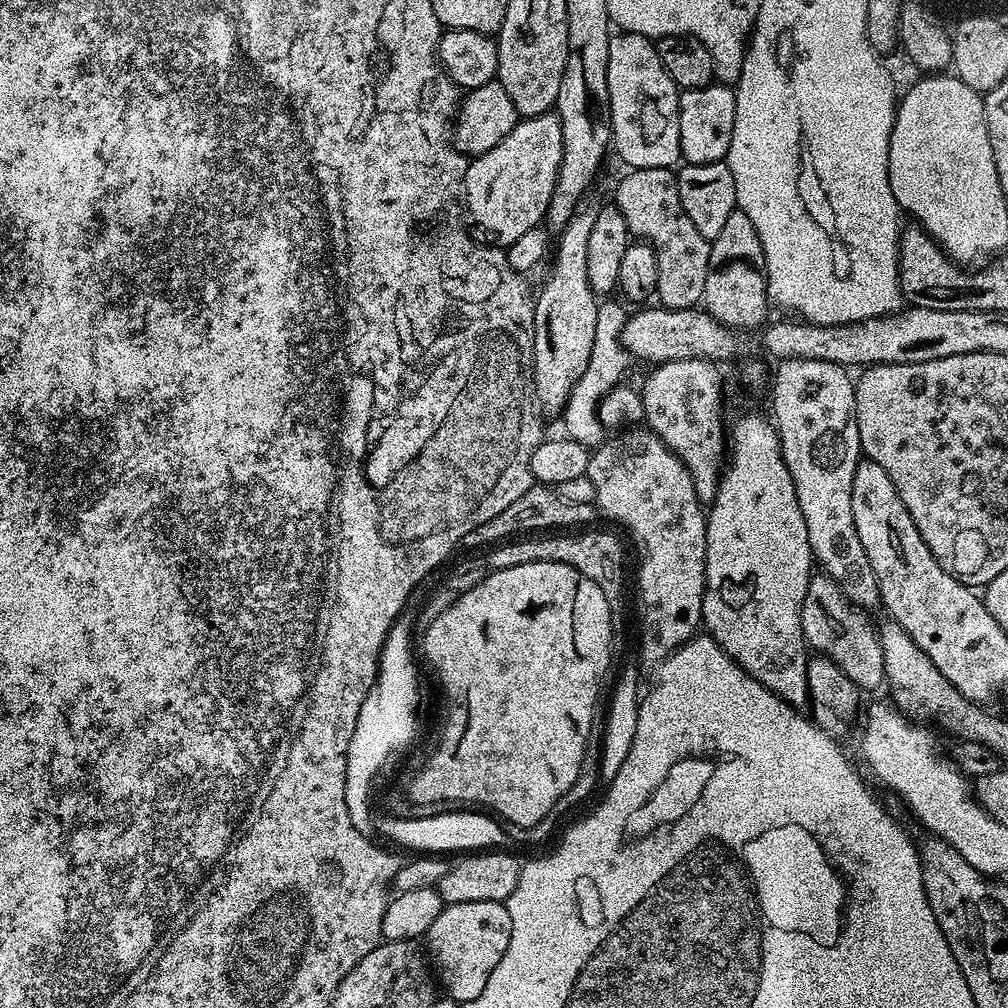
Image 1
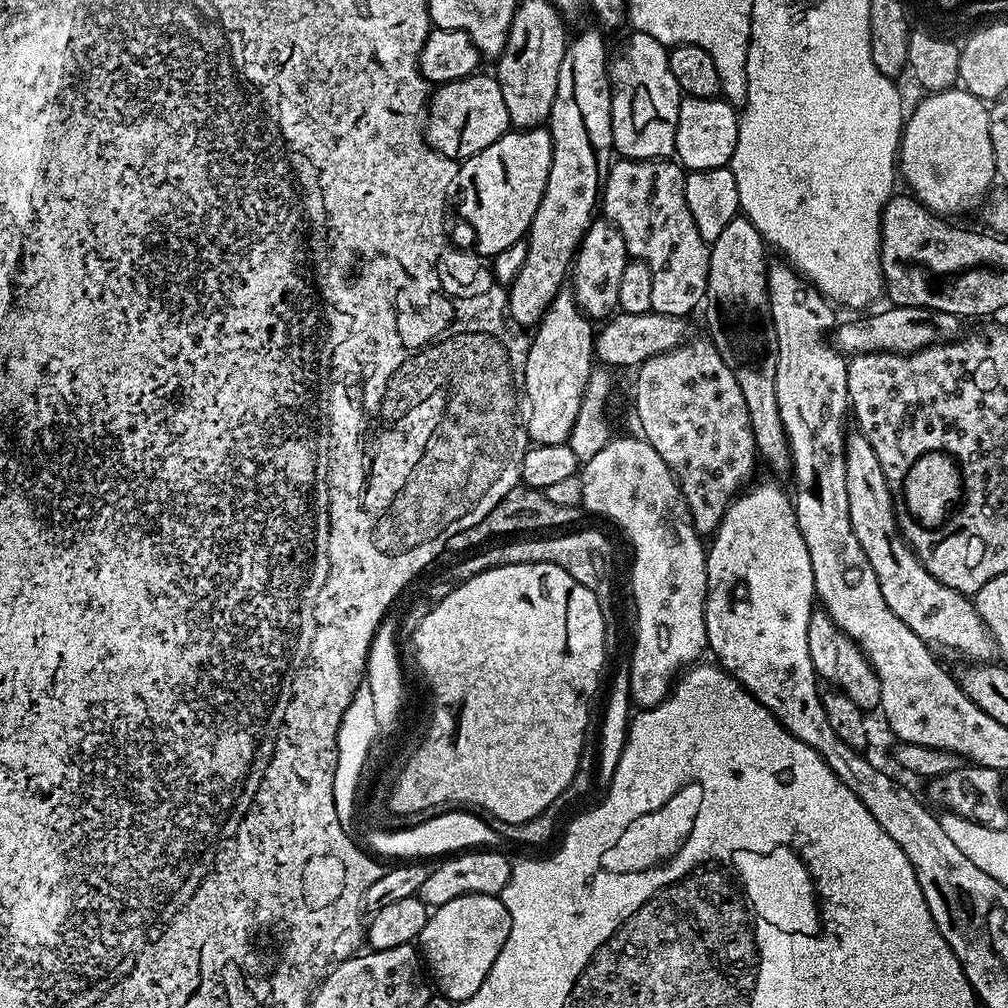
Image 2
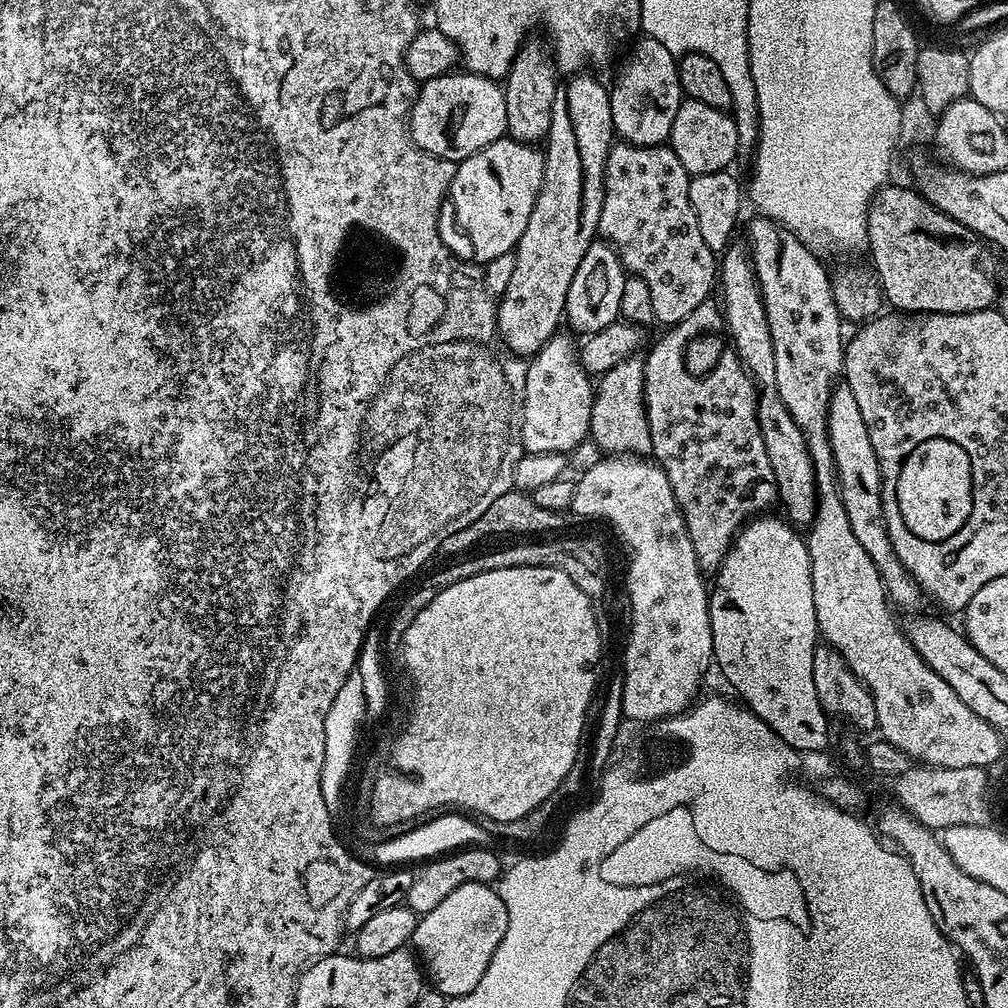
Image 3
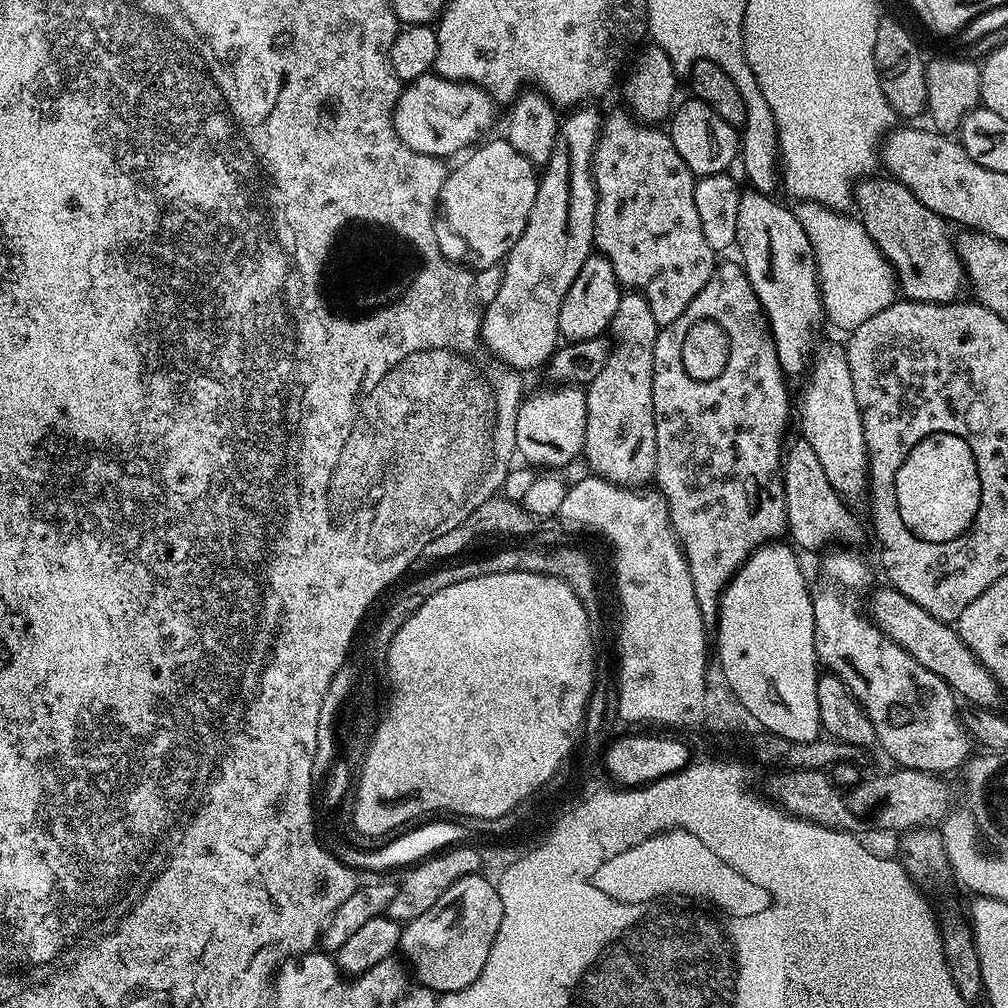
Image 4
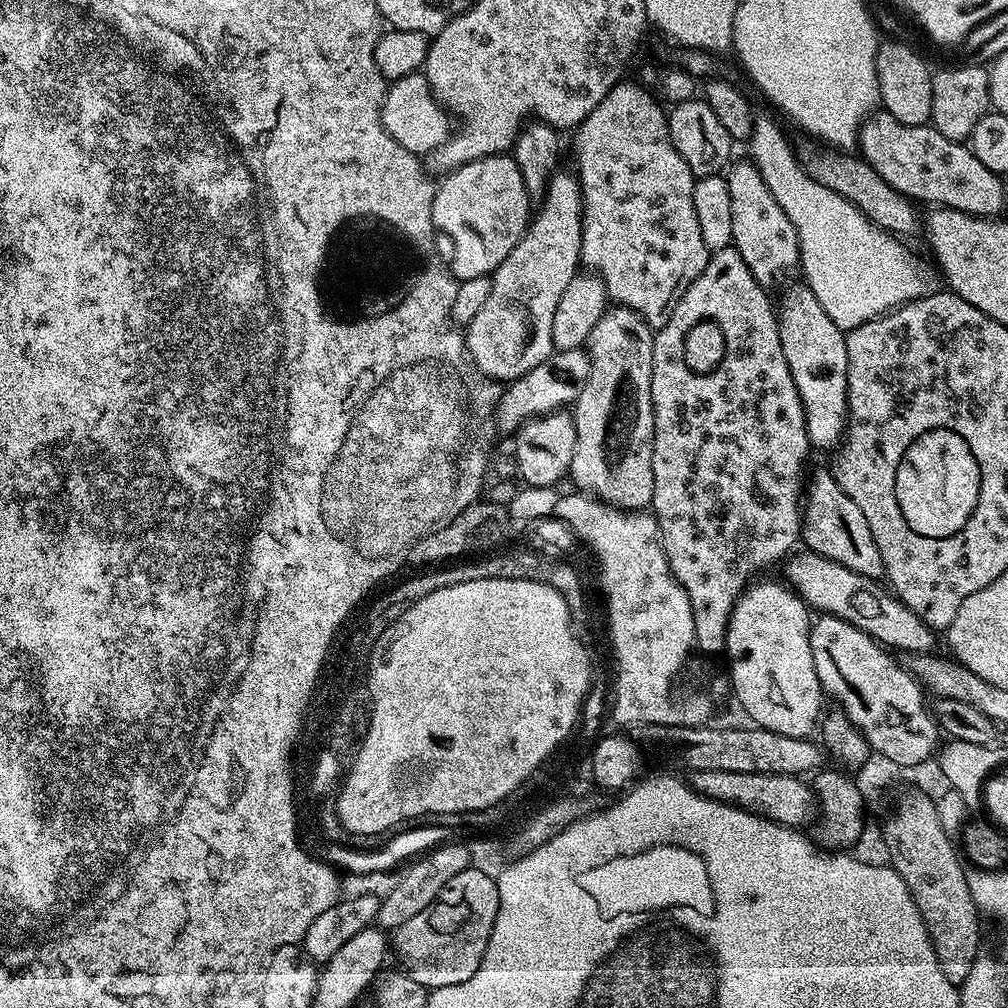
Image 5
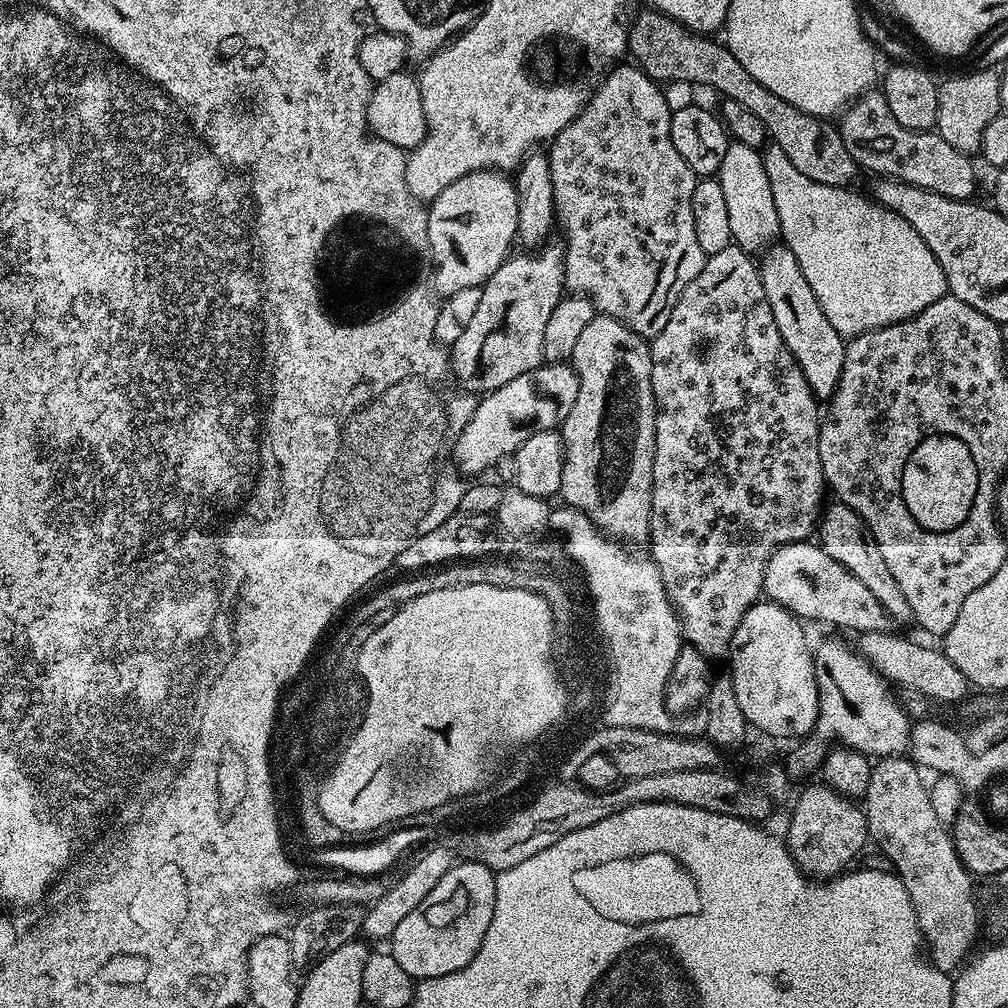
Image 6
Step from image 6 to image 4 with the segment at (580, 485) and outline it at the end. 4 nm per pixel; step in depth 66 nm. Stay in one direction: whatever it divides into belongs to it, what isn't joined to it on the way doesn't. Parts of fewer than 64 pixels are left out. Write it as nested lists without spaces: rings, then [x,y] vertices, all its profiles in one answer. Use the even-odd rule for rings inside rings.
[[[631,290],[625,291],[618,302],[618,310],[614,310],[614,318],[610,329],[610,340],[614,347],[609,351],[606,366],[602,366],[602,374],[598,374],[598,378],[594,378],[592,383],[587,385],[584,394],[586,398],[586,438],[584,439],[583,459],[587,460],[589,469],[595,475],[601,476],[603,480],[609,480],[611,484],[620,484],[623,488],[639,489],[644,486],[640,484],[646,483],[647,480],[649,483],[656,474],[656,435],[654,434],[654,410],[652,409],[654,406],[654,398],[652,397],[652,363],[654,362],[654,342],[656,341],[657,331],[658,325],[654,322],[654,314],[650,310],[644,295]]]

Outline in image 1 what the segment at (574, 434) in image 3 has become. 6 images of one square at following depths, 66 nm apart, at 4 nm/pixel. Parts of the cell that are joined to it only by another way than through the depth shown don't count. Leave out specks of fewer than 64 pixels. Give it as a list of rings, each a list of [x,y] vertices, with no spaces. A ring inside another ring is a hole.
[[[581,203],[570,222],[559,231],[560,245],[557,248],[555,245],[551,257],[552,273],[540,292],[538,288],[535,297],[530,384],[533,389],[536,387],[536,396],[541,404],[539,407],[556,414],[563,413],[574,382],[582,378],[582,370],[586,370],[586,362],[590,362],[594,326],[598,326],[598,296],[590,286],[590,278],[586,278],[586,245],[590,242],[594,218],[598,218],[601,205],[588,203]]]

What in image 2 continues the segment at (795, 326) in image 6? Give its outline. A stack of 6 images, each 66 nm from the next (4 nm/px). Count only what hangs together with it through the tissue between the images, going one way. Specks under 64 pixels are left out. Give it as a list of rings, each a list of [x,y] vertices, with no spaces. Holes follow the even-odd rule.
[[[856,430],[847,437],[844,453],[846,454],[846,498],[850,502],[850,526],[854,526],[854,535],[858,537],[858,543],[862,551],[866,553],[866,562],[874,569],[874,575],[878,578],[878,590],[882,590],[882,598],[886,598],[886,606],[918,634],[933,649],[945,648],[948,652],[961,652],[968,662],[988,662],[997,655],[996,644],[992,641],[992,635],[987,626],[982,622],[975,603],[961,592],[950,590],[942,586],[922,566],[922,562],[916,557],[916,551],[908,547],[900,528],[896,524],[896,503],[892,500],[892,491],[888,488],[886,474],[882,474],[882,466],[878,463],[878,454],[874,454],[874,446],[866,442],[866,438]]]

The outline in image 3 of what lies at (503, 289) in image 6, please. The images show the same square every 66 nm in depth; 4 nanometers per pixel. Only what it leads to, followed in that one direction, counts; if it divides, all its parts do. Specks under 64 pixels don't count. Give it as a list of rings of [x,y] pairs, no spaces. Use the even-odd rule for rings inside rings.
[[[569,75],[568,84],[561,83],[557,87],[550,130],[546,137],[548,148],[544,152],[542,190],[538,190],[530,222],[526,222],[526,230],[514,249],[514,275],[504,293],[499,296],[496,306],[496,331],[500,333],[500,339],[515,355],[525,358],[535,356],[538,350],[542,350],[542,346],[546,346],[549,338],[557,333],[559,328],[556,327],[564,320],[566,290],[570,290],[570,282],[574,282],[574,270],[578,270],[582,254],[586,254],[598,236],[604,201],[604,163],[614,140],[614,131],[609,89],[603,88],[594,77],[584,75]]]

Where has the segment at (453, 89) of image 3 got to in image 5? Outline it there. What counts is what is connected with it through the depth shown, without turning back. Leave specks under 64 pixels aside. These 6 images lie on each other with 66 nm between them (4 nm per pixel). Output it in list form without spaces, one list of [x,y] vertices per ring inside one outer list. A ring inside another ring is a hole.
[[[423,71],[406,74],[385,87],[380,121],[386,134],[390,134],[398,146],[406,146],[406,150],[421,158],[427,157],[429,152],[446,143],[454,128],[449,113],[440,107],[436,95],[430,90]]]

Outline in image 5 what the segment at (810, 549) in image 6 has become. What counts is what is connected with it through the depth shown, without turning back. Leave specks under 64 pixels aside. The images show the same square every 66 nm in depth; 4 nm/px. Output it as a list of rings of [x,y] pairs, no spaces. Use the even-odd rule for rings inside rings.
[[[807,550],[797,551],[787,564],[787,583],[809,609],[820,614],[837,616],[858,626],[858,630],[868,633],[889,650],[898,648],[906,654],[915,654],[932,652],[935,649],[937,633],[926,626],[926,622],[922,622],[922,618],[918,618],[918,614],[907,608],[883,583],[868,580],[836,560],[828,560]]]

